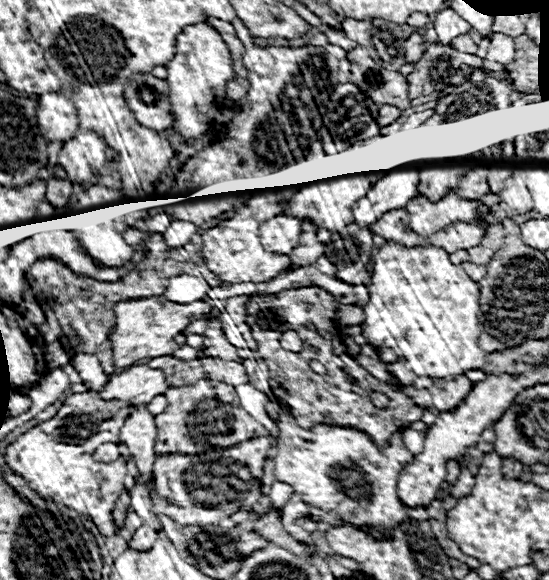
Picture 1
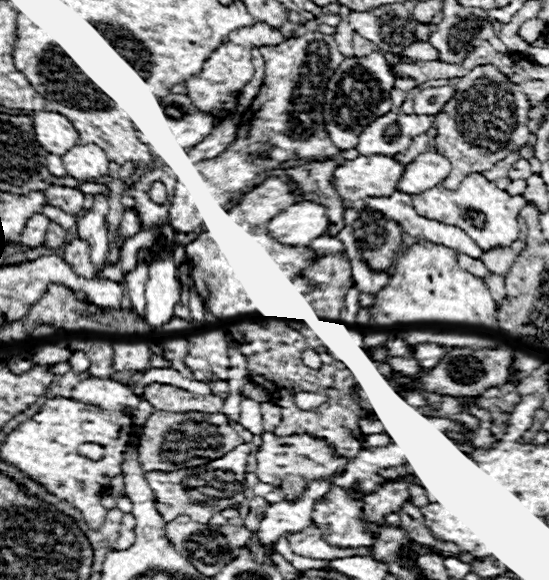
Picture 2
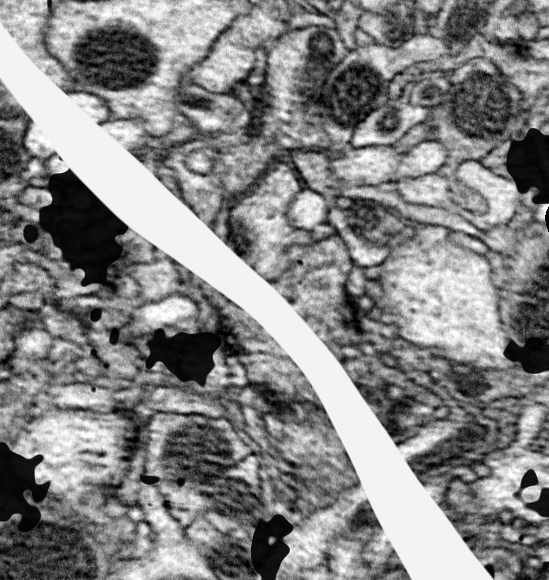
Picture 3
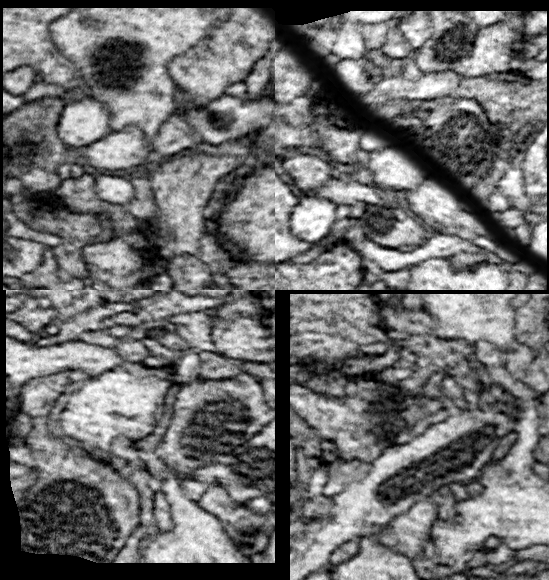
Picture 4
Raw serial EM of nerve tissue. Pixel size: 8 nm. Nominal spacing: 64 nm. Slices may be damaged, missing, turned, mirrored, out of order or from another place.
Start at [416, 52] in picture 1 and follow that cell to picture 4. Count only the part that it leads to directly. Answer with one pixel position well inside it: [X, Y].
[418, 27]

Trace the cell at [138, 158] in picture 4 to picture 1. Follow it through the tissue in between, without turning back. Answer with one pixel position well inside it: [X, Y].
[86, 154]

